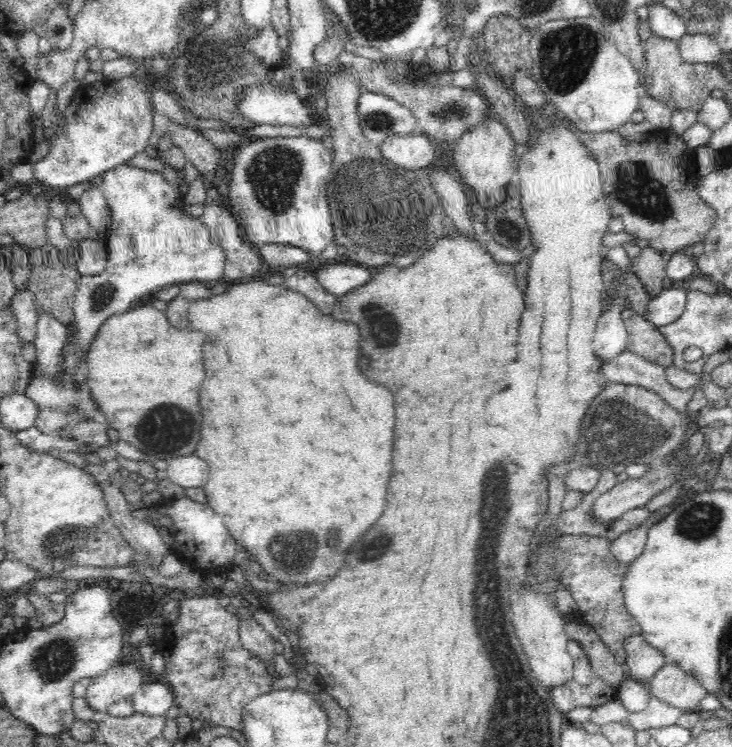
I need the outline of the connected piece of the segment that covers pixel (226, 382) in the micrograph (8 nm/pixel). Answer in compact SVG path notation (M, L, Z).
M262 280L242 282L228 288L226 294L200 297L187 309L187 322L194 330L204 332L212 338L212 344L204 346L206 358L206 380L200 390L200 404L204 412L202 440L196 448L196 456L206 460L210 466L210 476L203 486L207 503L214 509L228 529L231 541L244 548L247 560L274 582L318 580L318 576L330 576L338 564L344 564L348 550L368 532L370 524L382 516L382 504L386 504L386 480L390 480L390 440L394 440L394 402L386 388L370 384L362 374L358 360L360 329L357 324L322 313L317 305L304 293L296 289L280 288L264 284Z

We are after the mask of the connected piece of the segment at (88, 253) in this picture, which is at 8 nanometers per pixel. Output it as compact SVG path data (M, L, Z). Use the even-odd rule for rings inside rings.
M100 238L76 243L78 273L84 276L97 276L106 269L106 243Z

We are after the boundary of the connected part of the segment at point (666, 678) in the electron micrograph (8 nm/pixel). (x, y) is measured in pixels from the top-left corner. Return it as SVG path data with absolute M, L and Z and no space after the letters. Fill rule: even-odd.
M665 663L646 683L652 697L686 712L699 711L700 700L709 695L702 684L676 663Z

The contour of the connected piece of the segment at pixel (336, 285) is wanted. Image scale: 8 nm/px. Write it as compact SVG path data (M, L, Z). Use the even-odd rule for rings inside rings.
M341 260L336 262L340 262L340 264L324 266L315 274L320 286L336 297L342 296L373 279L372 270L364 265L356 265L352 262L342 264L344 261Z

